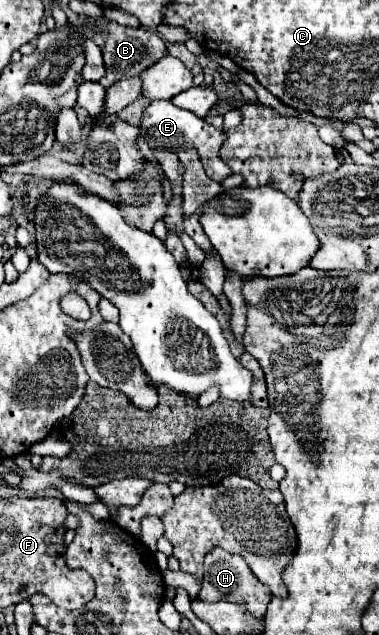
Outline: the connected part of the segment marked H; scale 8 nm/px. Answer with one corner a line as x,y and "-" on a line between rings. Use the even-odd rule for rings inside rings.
217,547
205,557
205,575
203,575
203,589
199,593
199,599
203,599
203,601
231,599
235,603
247,605
247,611
251,611
251,615
255,615
255,619
263,619
265,611
267,611
267,603
271,601
271,591
267,585
263,585
253,575
249,565
239,555
227,553

